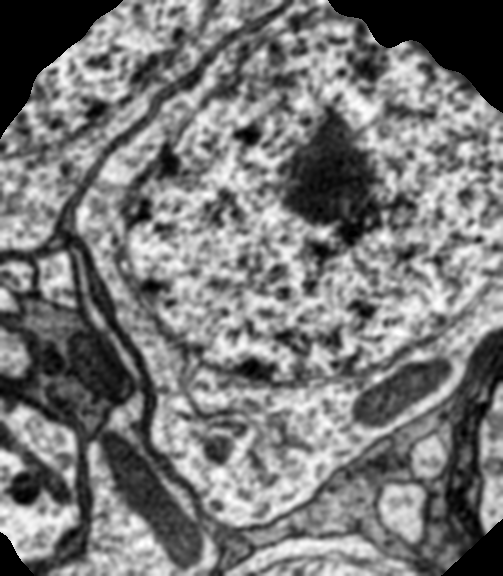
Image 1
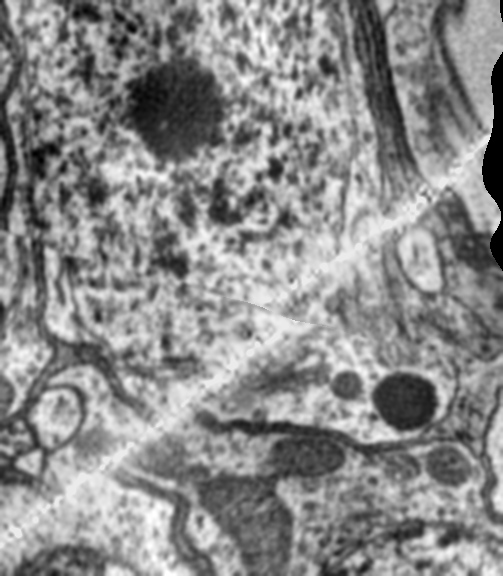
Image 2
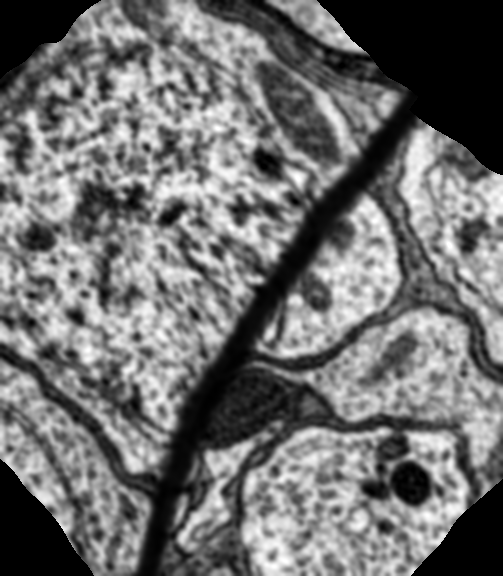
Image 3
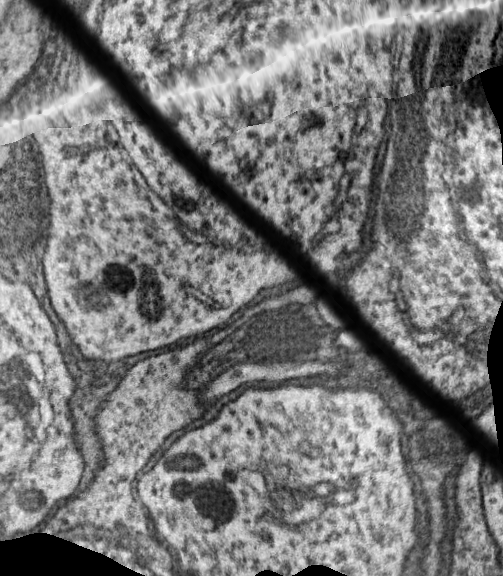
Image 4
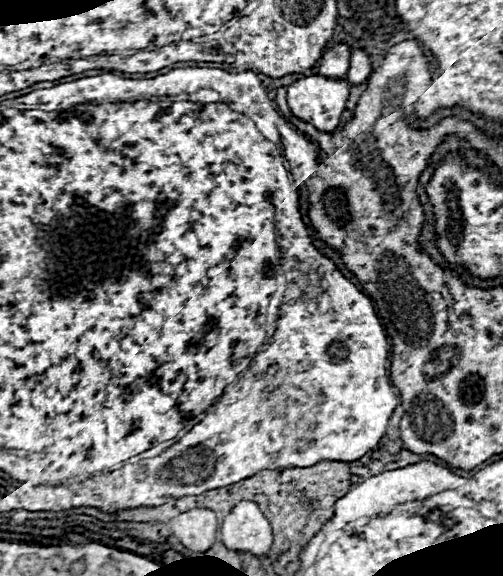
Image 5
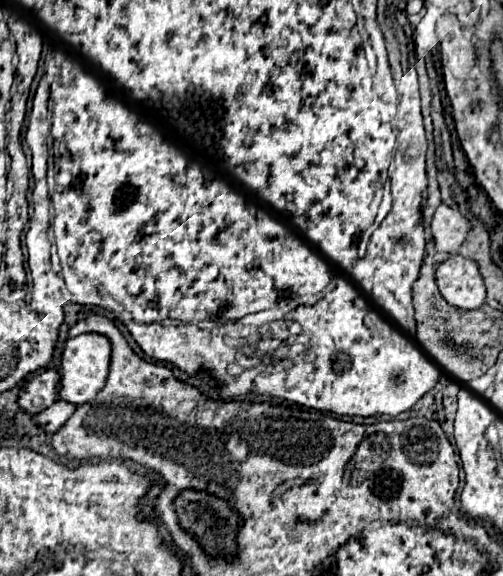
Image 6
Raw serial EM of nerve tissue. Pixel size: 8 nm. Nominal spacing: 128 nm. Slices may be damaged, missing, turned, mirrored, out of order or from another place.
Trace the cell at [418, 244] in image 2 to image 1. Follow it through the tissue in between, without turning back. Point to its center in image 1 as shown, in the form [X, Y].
[401, 508]

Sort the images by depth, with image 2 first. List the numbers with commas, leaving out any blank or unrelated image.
2, 6, 5, 1, 3, 4

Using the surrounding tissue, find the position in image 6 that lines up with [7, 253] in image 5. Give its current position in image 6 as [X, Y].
[174, 55]

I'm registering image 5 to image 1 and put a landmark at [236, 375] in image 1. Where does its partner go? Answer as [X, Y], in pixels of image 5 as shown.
[258, 329]

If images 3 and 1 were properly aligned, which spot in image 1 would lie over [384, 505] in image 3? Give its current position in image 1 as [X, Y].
[10, 495]

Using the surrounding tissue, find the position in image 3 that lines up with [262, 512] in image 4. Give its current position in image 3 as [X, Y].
[379, 509]

